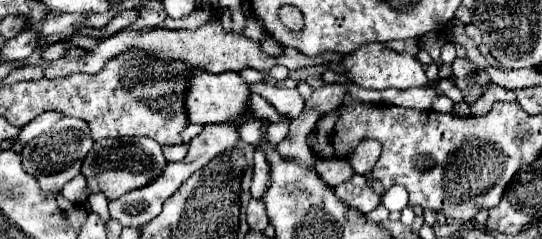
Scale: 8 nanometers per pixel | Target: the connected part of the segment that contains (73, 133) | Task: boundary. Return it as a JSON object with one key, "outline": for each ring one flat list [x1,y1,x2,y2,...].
{"outline":[[62,118,42,136,24,144,24,150,20,152,22,166,30,176,34,176,38,180,38,186,44,192,44,196,56,194,56,192,62,192,66,182,70,182,74,176,80,174,80,164,82,164,84,156,90,152,92,144,94,144,94,140,90,138,88,124,84,120]]}

